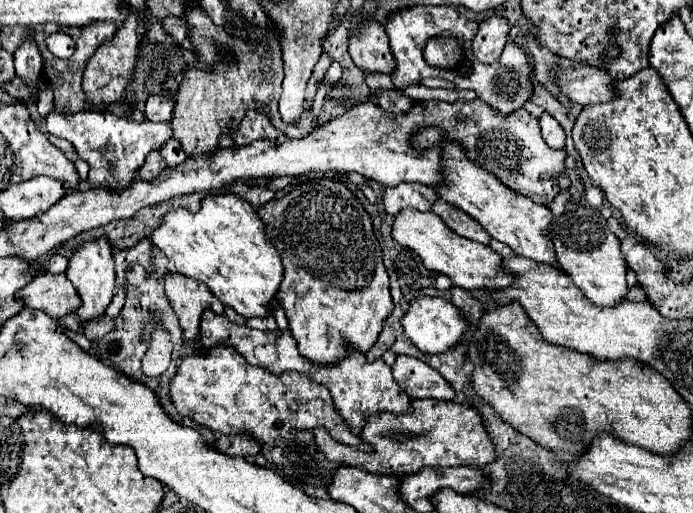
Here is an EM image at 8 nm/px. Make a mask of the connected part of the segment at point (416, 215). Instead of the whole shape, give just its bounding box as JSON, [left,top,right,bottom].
[391,208,511,290]

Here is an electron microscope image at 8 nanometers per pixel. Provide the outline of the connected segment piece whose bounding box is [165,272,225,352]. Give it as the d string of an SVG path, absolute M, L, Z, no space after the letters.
M167 274L165 276L165 294L173 312L179 318L179 326L183 330L183 338L189 342L193 350L207 352L199 344L199 322L201 314L211 308L215 314L223 314L223 304L203 288L203 284L181 276L181 274Z

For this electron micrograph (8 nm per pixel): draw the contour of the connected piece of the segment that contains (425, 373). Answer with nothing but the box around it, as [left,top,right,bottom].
[393,356,455,400]

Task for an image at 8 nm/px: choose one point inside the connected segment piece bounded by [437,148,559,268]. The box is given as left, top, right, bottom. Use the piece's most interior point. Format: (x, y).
(517, 221)

